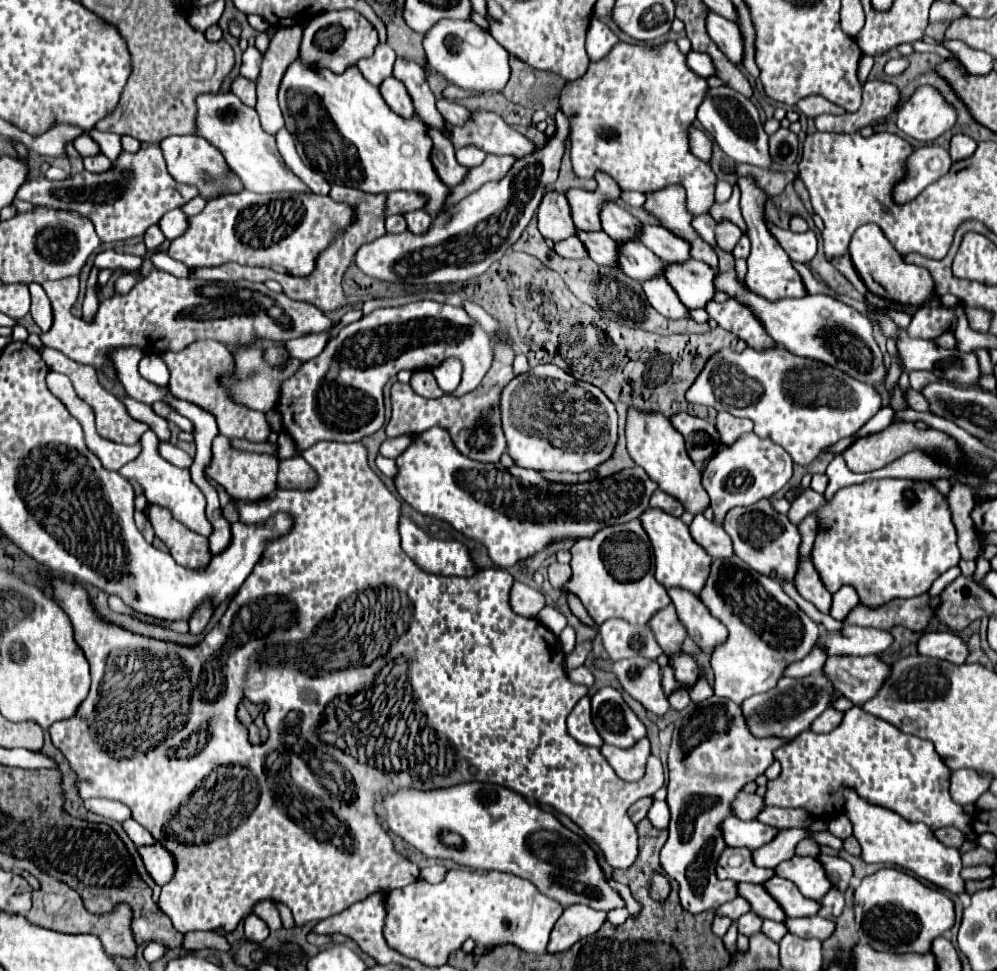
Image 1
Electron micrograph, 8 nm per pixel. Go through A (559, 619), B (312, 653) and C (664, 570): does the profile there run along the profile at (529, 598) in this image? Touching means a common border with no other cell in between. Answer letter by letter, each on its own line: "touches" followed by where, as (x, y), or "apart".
A: touches (541, 610)
B: touches (513, 608)
C: apart

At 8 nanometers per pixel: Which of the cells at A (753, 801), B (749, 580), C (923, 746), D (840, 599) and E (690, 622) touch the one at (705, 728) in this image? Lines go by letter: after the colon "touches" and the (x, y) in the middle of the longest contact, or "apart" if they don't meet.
A: touches (733, 802)
B: touches (728, 698)
C: touches (781, 746)
D: apart
E: apart

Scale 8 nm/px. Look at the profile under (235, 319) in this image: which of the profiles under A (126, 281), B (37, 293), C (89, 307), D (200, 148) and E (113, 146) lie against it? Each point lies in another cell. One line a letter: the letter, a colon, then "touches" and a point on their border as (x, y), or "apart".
A: touches (131, 288)
B: touches (51, 308)
C: touches (93, 316)
D: apart
E: apart

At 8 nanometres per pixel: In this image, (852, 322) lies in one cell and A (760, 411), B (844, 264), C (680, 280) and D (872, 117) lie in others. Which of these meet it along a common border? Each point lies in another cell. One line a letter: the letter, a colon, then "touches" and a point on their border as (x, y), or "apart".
A: touches (826, 364)
B: apart
C: touches (715, 281)
D: apart

